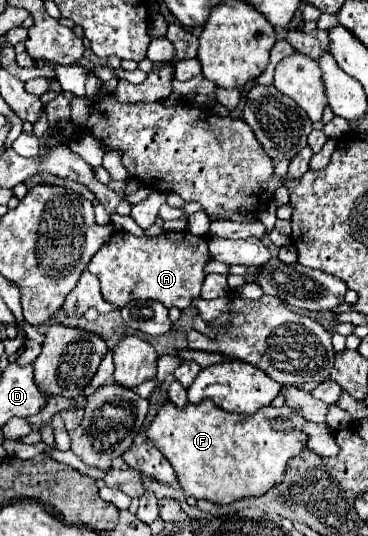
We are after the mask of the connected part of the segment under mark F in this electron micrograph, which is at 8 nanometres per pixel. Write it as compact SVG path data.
M209 399L197 405L189 403L183 409L175 407L171 401L165 401L149 423L149 427L145 429L145 433L153 441L153 445L163 453L163 457L173 465L177 481L187 495L223 505L243 497L263 495L269 487L273 487L273 483L279 483L281 475L285 473L287 461L299 455L305 447L305 423L305 419L301 419L295 411L289 411L287 407L263 407L255 415L239 415L219 409Z

